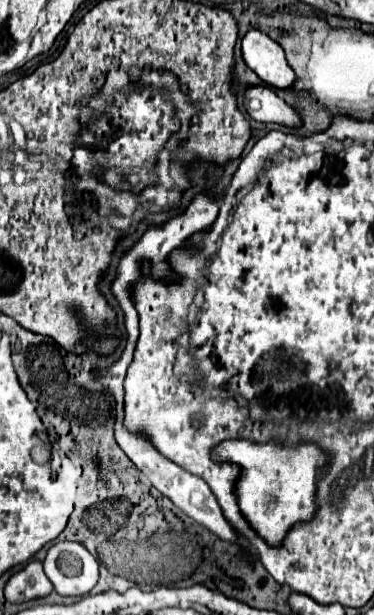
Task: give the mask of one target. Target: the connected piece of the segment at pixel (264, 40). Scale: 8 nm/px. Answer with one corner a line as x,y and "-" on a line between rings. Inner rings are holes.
249,30
243,38
245,64
271,88
291,88
297,80
293,68
287,64
283,48
265,32

